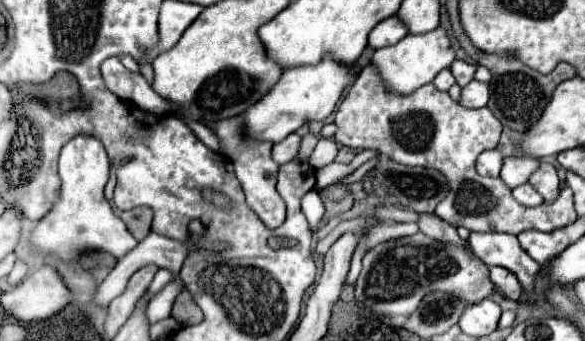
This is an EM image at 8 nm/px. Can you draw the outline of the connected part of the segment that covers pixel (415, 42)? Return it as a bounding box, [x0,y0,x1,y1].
[373,26,455,94]

